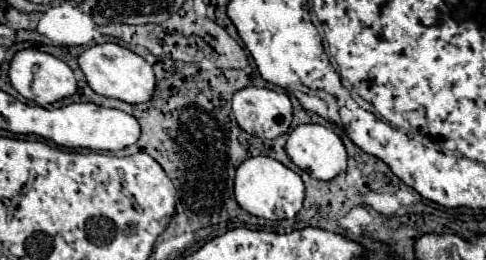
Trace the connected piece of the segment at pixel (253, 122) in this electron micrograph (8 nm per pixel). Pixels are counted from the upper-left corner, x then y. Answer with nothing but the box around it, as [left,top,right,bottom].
[233,88,291,138]

